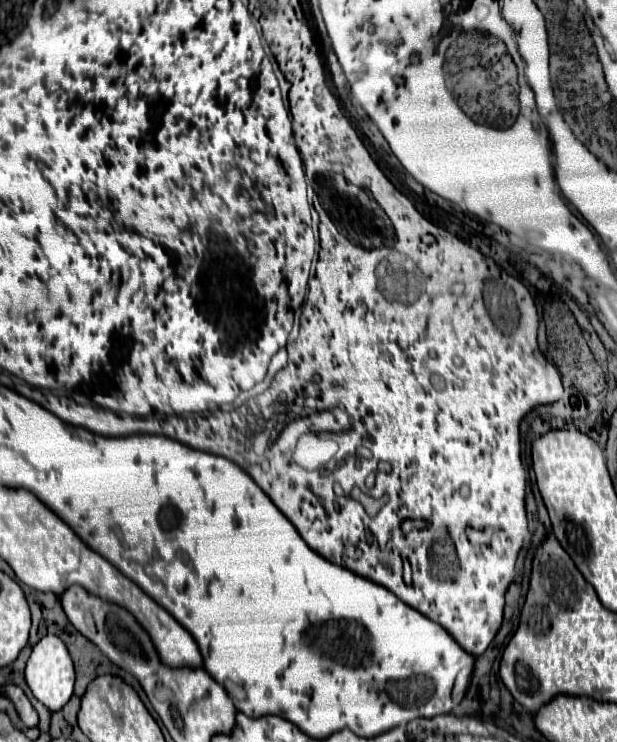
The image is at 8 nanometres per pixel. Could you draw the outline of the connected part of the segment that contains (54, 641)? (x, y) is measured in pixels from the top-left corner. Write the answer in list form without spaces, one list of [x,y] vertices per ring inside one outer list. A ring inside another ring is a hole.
[[[46,635],[38,641],[38,645],[34,645],[28,665],[26,665],[26,681],[28,681],[28,687],[32,689],[34,697],[38,701],[42,701],[50,711],[60,711],[70,701],[70,697],[74,693],[76,673],[74,673],[74,663],[70,659],[70,653],[58,637]]]

